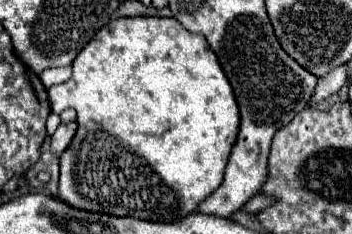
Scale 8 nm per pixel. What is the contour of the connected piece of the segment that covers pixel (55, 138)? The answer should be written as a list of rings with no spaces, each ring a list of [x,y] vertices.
[[[76,121],[59,125],[54,134],[52,134],[52,138],[50,138],[50,152],[54,156],[60,156],[66,150],[66,146],[72,142],[72,138],[76,134],[77,127]]]

